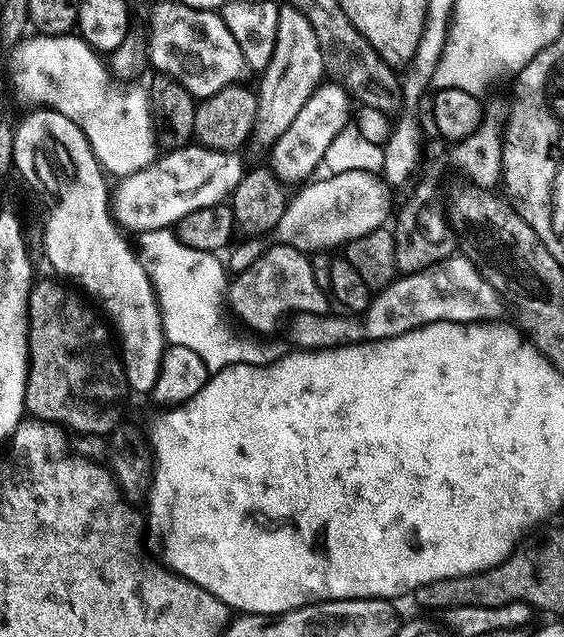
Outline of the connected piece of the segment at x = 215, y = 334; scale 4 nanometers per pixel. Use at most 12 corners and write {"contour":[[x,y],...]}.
{"contour":[[171,227],[136,251],[159,300],[165,341],[209,373],[270,366],[287,339],[230,340],[220,322],[228,275],[219,255]]}

